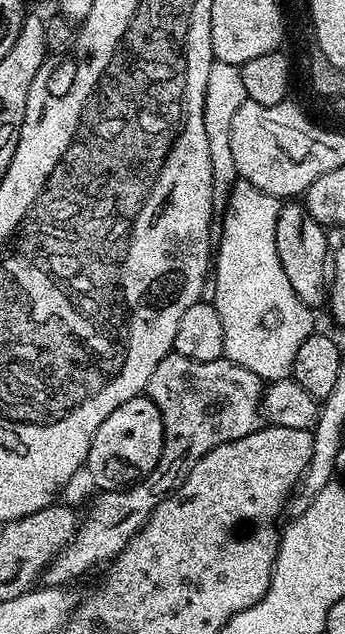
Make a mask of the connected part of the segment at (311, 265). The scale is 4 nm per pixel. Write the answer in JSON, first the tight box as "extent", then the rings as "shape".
{"extent":[276,202,328,310],"shape":[[[286,202],[278,209],[276,222],[276,250],[280,254],[280,266],[284,266],[284,274],[288,274],[288,282],[292,282],[292,290],[296,290],[296,298],[304,302],[312,310],[325,305],[328,300],[328,252],[326,256],[327,229],[317,224],[306,211],[302,202]]]}

